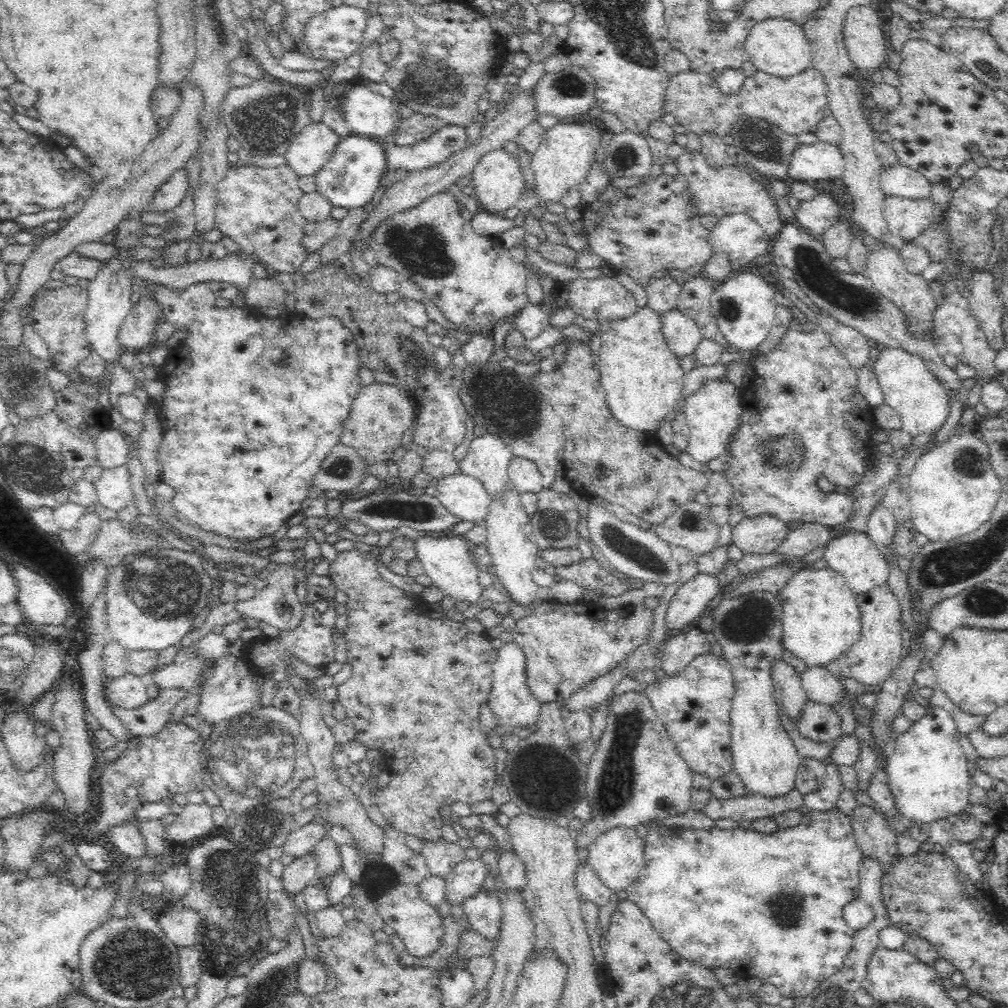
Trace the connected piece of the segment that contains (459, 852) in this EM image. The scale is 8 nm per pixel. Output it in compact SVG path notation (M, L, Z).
M443 837L425 841L421 850L431 876L446 879L452 869L465 859L464 849Z

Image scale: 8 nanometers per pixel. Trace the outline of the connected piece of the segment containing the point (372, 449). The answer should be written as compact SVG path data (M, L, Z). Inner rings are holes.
M376 381L363 386L360 394L354 398L340 443L356 450L370 465L376 462L389 462L392 451L406 442L414 418L415 406L408 392L396 385Z

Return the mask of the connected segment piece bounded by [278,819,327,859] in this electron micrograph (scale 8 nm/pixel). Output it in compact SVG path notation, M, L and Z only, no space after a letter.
M318 820L294 828L289 832L284 844L279 847L278 851L281 854L291 856L293 858L300 858L305 854L312 853L316 844L320 842L320 838L326 835L324 826Z

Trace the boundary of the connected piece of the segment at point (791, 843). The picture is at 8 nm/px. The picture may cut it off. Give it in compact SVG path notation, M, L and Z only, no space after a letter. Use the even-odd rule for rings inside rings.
M834 809L833 811L828 812L816 812L810 811L809 813L803 815L802 822L795 826L794 828L787 828L787 829L779 829L775 833L770 833L769 835L756 832L754 829L740 829L738 826L735 829L731 830L724 830L716 827L713 824L710 828L704 829L688 829L682 827L669 827L664 825L663 823L658 822L650 822L646 825L647 833L643 839L643 859L644 859L644 866L642 867L637 880L626 890L628 895L629 902L636 904L638 909L650 920L654 931L661 936L662 940L664 940L671 948L672 951L679 955L682 959L688 960L690 962L700 963L708 968L714 967L724 967L724 968L731 968L731 969L744 969L746 970L746 974L748 976L753 977L754 979L762 980L763 984L772 984L780 991L780 994L788 998L798 998L801 996L802 998L807 997L821 982L824 982L826 978L832 976L835 972L838 972L842 965L844 965L846 956L852 951L853 948L853 939L855 935L855 931L850 928L850 926L844 921L843 918L843 909L845 908L846 904L849 904L852 900L855 900L859 894L859 866L863 859L862 851L858 848L858 845L855 841L854 831L851 825L851 817L843 815L842 812L838 811L838 809Z

